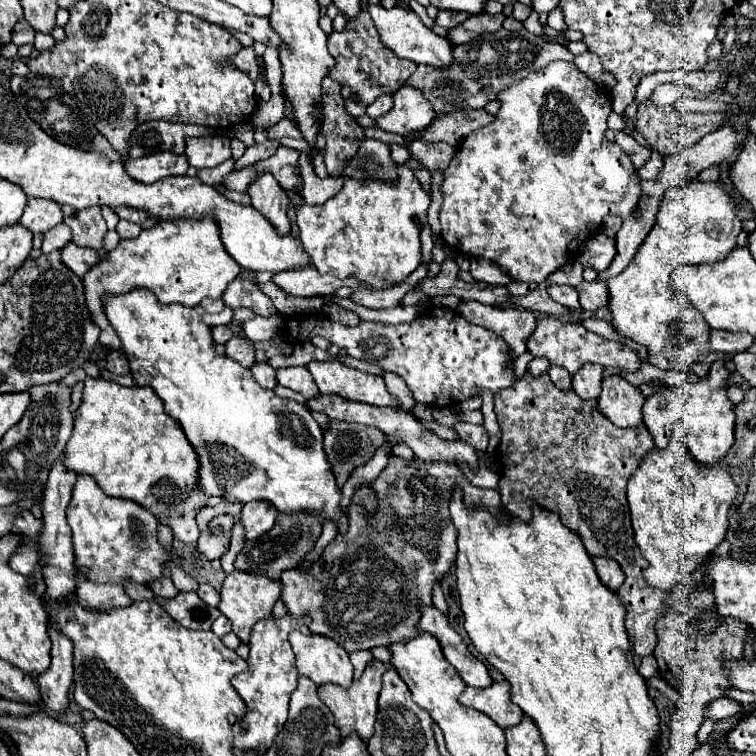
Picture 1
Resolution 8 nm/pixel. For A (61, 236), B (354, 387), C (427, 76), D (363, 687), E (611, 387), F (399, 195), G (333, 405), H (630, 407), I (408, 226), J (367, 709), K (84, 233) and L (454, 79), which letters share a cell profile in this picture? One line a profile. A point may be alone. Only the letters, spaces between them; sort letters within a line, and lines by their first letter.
A
B
C L
D J
E H
F I
G
K

